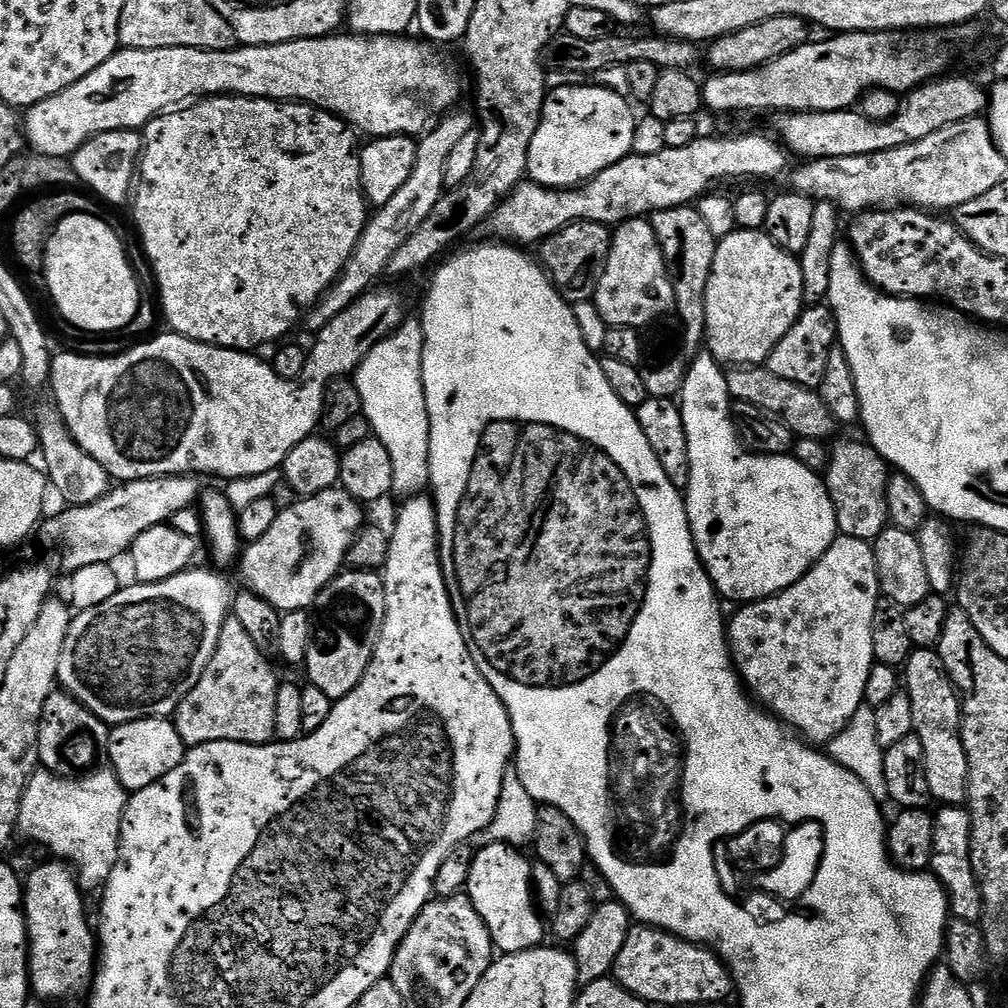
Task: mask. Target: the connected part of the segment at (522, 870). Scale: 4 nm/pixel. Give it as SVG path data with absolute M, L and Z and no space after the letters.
M488 842L481 852L479 849L472 857L466 889L474 910L478 910L482 922L486 922L490 930L493 945L504 954L525 952L545 943L546 924L532 891L532 864L520 852L523 851L511 844Z

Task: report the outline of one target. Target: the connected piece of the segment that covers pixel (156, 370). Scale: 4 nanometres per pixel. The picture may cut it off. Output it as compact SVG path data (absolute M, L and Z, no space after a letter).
M379 288L365 292L320 329L320 341L310 348L306 370L299 380L278 378L271 363L263 364L256 357L259 355L252 352L203 344L164 330L149 344L140 344L117 356L79 356L76 352L57 351L52 357L50 396L78 446L98 461L113 481L195 474L200 478L221 476L222 481L229 482L265 474L279 469L285 458L317 431L329 384L351 377L372 347L404 323L403 298L388 288Z

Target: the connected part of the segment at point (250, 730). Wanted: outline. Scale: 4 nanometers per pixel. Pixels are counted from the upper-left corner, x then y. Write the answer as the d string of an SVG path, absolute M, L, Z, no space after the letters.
M229 618L222 626L214 658L206 666L206 674L198 678L198 686L186 694L174 713L174 723L186 746L206 742L242 742L271 744L276 735L274 706L281 681L276 680L273 661L254 644L242 622Z

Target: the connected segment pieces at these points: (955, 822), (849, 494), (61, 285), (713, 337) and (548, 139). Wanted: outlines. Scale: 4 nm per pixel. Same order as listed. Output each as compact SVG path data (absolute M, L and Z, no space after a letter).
M944 806L935 813L934 850L930 871L948 892L948 910L955 919L979 924L982 914L982 894L974 878L974 866L970 862L970 838L972 816L964 806Z
M840 440L830 448L826 469L828 493L834 502L837 529L843 535L874 542L889 527L890 466L867 442Z
M92 212L68 216L52 232L44 255L43 279L48 279L48 292L56 308L76 328L84 332L116 332L124 328L140 312L140 284L136 272L124 253L120 236L104 220Z
M735 230L716 245L714 266L706 286L706 351L722 366L764 366L786 330L804 311L804 287L799 259L779 248L767 232Z
M588 82L573 84L576 84L573 88L556 88L547 93L540 125L534 134L534 142L530 142L527 175L531 183L541 184L543 188L575 188L594 179L599 172L606 170L606 166L614 166L614 162L632 152L637 122L637 117L632 116L633 105L625 97L614 94L612 90L598 88Z

